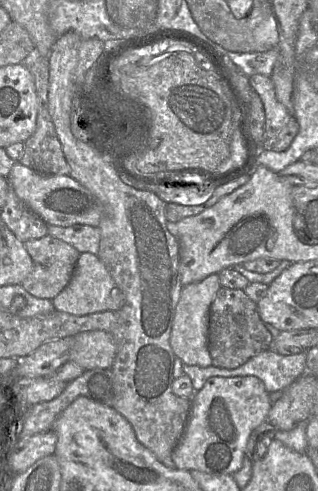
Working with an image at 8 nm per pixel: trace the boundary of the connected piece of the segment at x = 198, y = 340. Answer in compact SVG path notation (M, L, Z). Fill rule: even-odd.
M218 274L208 275L201 281L182 286L180 298L175 308L170 345L175 356L184 364L208 367L212 359L207 348L210 305L221 288Z

